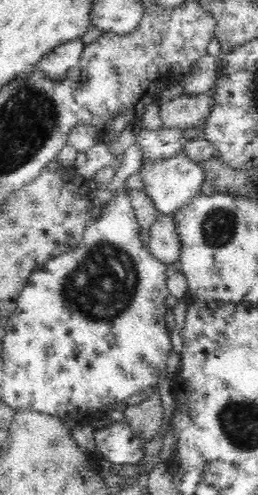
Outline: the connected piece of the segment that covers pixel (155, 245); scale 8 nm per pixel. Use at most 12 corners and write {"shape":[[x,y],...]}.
{"shape":[[159,215],[146,246],[167,266],[181,253],[173,216]]}

